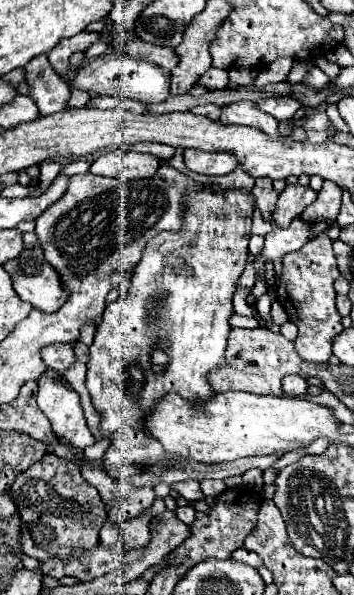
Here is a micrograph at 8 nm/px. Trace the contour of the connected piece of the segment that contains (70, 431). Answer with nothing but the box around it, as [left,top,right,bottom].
[37,368,95,450]

